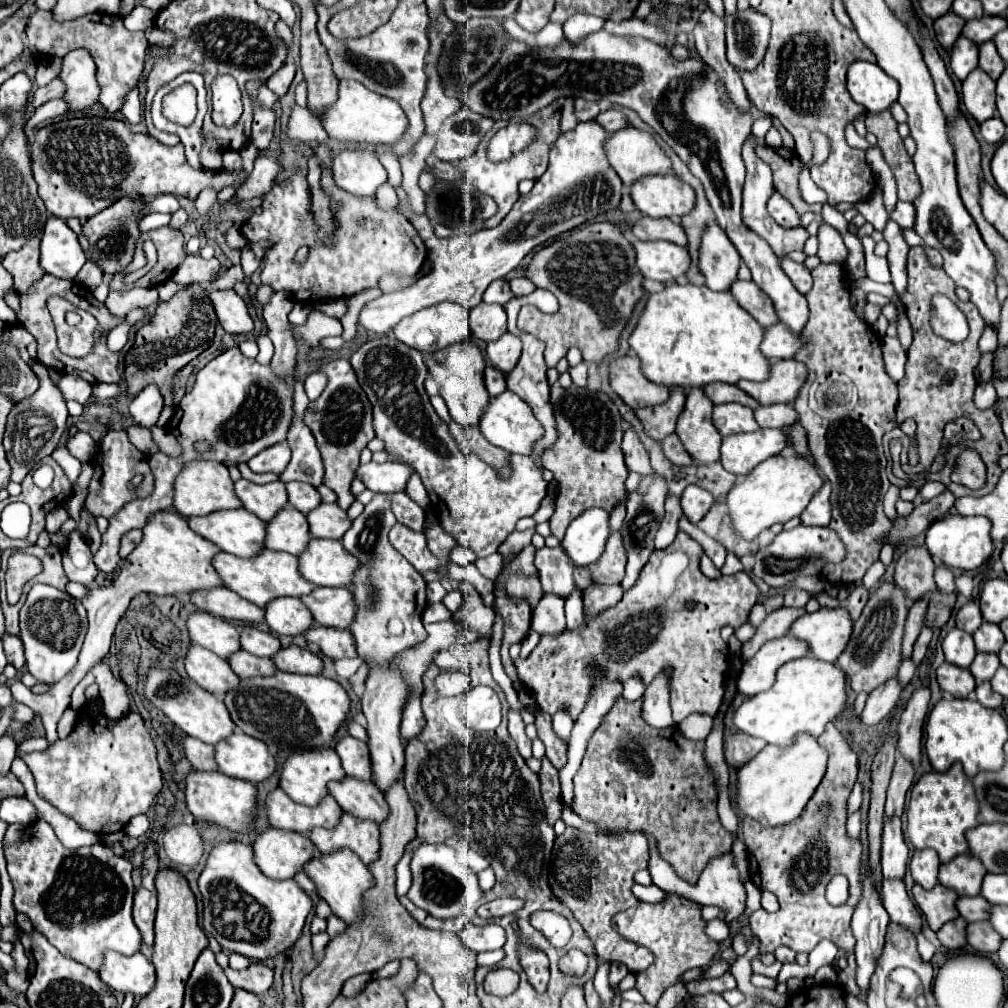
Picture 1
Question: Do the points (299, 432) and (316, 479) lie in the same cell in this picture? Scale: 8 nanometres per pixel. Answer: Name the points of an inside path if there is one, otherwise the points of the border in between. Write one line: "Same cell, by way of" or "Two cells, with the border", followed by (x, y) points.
Same cell, by way of (313, 455)

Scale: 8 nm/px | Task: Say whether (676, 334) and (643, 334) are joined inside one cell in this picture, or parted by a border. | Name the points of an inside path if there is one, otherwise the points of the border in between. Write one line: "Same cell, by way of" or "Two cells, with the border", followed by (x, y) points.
Same cell, by way of (659, 338)

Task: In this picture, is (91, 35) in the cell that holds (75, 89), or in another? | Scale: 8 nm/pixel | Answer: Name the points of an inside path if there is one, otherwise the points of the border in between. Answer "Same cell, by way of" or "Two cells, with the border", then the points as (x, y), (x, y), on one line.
Two cells, with the border (63, 58), (70, 51), (76, 49), (88, 50), (97, 67), (97, 82), (100, 88), (97, 102)

